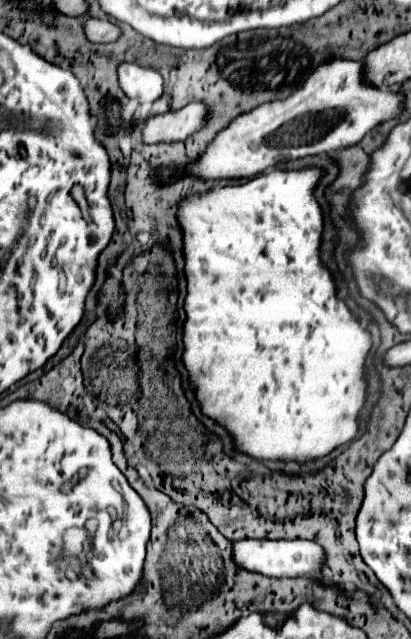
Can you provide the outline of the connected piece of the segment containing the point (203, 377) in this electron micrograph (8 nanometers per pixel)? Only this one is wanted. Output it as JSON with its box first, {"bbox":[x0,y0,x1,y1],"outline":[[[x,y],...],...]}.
{"bbox":[180,166,366,464],"outline":[[[316,166],[300,168],[300,170],[276,170],[270,174],[260,174],[248,180],[242,186],[222,186],[202,194],[192,194],[192,198],[184,198],[180,202],[180,232],[182,232],[182,252],[184,252],[184,274],[188,280],[188,294],[184,300],[186,320],[182,326],[182,364],[188,372],[188,384],[194,392],[194,398],[200,406],[200,412],[222,426],[232,442],[234,450],[246,454],[256,460],[266,462],[296,462],[308,464],[326,458],[338,446],[350,442],[358,434],[358,418],[366,404],[366,328],[352,314],[352,310],[338,298],[338,286],[320,256],[322,246],[322,228],[324,228],[324,212],[316,200],[316,188],[324,178],[324,170]]]}

